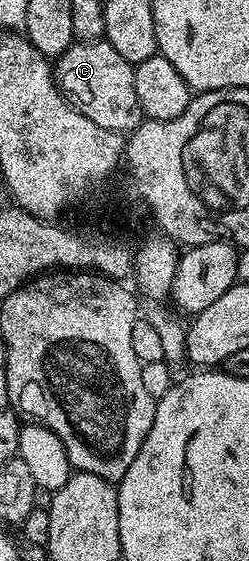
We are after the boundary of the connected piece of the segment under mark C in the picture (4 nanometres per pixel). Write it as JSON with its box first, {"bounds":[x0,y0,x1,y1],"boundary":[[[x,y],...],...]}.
{"bounds":[53,38,145,133],"boundary":[[[106,38],[96,39],[94,43],[72,42],[70,49],[64,55],[58,56],[53,71],[57,76],[59,90],[67,102],[85,117],[89,117],[93,125],[101,125],[101,129],[110,131],[130,133],[144,122],[145,116],[137,101],[134,66],[129,61],[125,61],[125,57],[121,57],[121,53],[117,53],[117,49],[113,49],[113,45],[108,43]]]}

